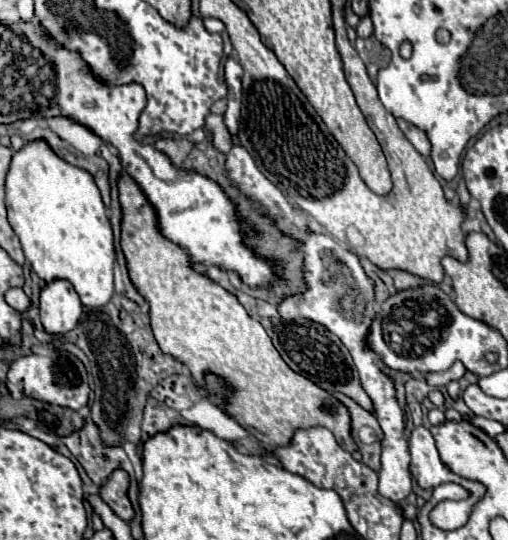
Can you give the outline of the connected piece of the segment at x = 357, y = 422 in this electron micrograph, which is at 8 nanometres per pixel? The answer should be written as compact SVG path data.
M333 394L333 396L335 396L339 402L343 402L343 406L347 406L347 410L349 410L349 414L351 414L351 432L353 432L353 434L357 434L361 426L371 426L371 428L377 430L379 438L383 438L383 432L381 432L381 428L379 428L379 422L377 422L377 418L375 418L371 412L363 410L357 402L353 402L351 398L347 398L345 394Z

